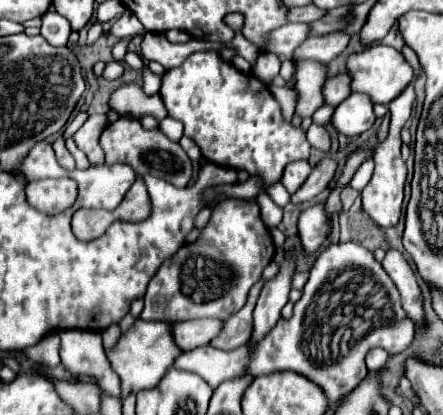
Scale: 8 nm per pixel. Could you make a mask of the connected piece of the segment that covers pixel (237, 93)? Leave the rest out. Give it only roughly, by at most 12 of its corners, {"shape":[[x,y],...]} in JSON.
{"shape":[[217,51],[165,71],[207,161],[261,175],[309,157],[269,87]]}

